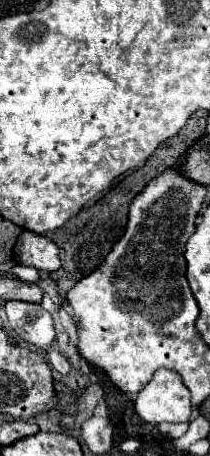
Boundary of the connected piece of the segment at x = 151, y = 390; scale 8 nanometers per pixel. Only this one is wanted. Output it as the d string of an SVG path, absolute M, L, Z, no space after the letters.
M158 369L152 381L138 393L136 411L148 423L190 421L190 391L176 371Z

